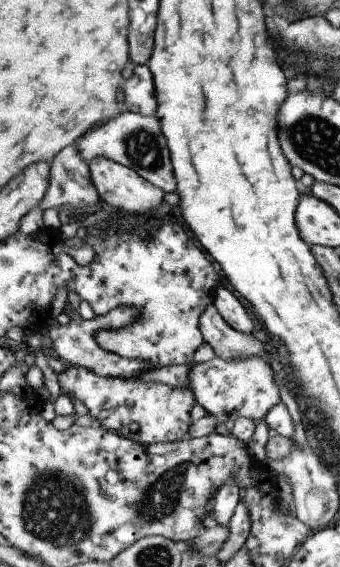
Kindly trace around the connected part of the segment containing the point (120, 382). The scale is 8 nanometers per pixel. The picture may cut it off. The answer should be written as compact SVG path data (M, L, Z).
M71 365L59 374L58 382L66 394L87 407L92 418L96 418L102 427L146 446L181 441L193 423L190 410L197 402L189 378L183 386L175 388L137 378L101 377L88 368Z

